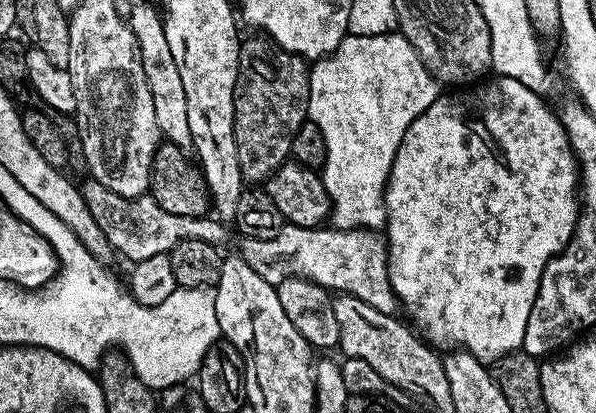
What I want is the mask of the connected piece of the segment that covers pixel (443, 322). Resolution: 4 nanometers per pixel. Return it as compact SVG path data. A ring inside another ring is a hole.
M500 75L493 79L450 92L453 93L450 97L438 95L431 107L427 107L427 111L423 111L423 115L419 115L411 127L407 127L407 135L403 135L403 143L399 143L399 151L389 172L389 181L385 184L389 282L400 308L406 309L413 316L412 324L426 342L437 347L457 344L453 346L463 347L464 352L470 353L482 363L496 363L507 354L521 349L523 331L527 331L527 318L531 316L531 307L535 303L543 271L549 260L562 253L573 238L579 212L577 156L569 147L560 116L545 106L545 97L540 92L528 89L517 79Z

